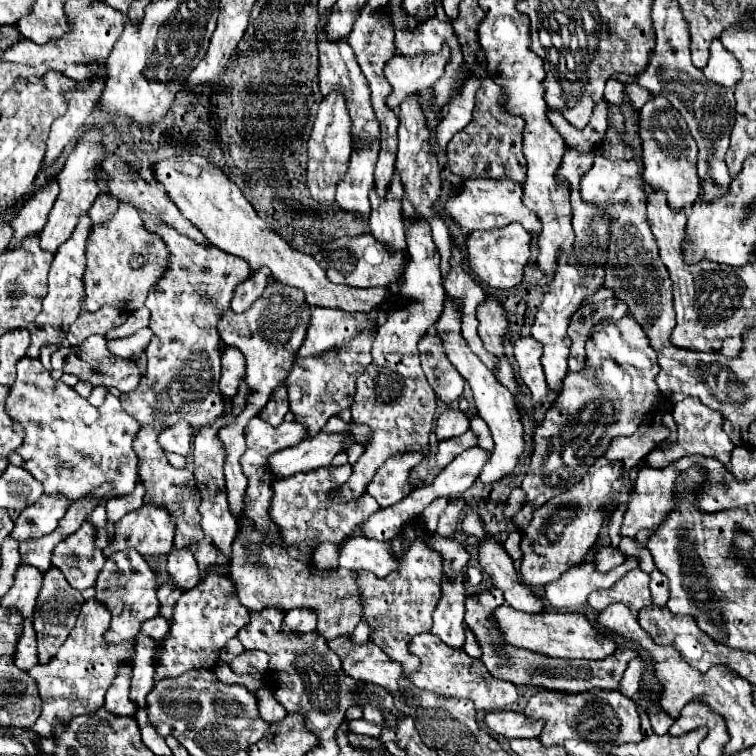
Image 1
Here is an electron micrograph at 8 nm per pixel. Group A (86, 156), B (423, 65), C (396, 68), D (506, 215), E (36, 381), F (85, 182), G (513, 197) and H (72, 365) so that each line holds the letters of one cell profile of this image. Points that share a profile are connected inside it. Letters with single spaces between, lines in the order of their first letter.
A F
B C
D G
E
H

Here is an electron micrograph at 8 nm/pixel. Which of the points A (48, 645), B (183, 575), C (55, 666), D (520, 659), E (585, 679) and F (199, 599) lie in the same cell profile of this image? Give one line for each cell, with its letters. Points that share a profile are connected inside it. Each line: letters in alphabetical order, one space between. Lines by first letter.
A
B
C
D E
F

